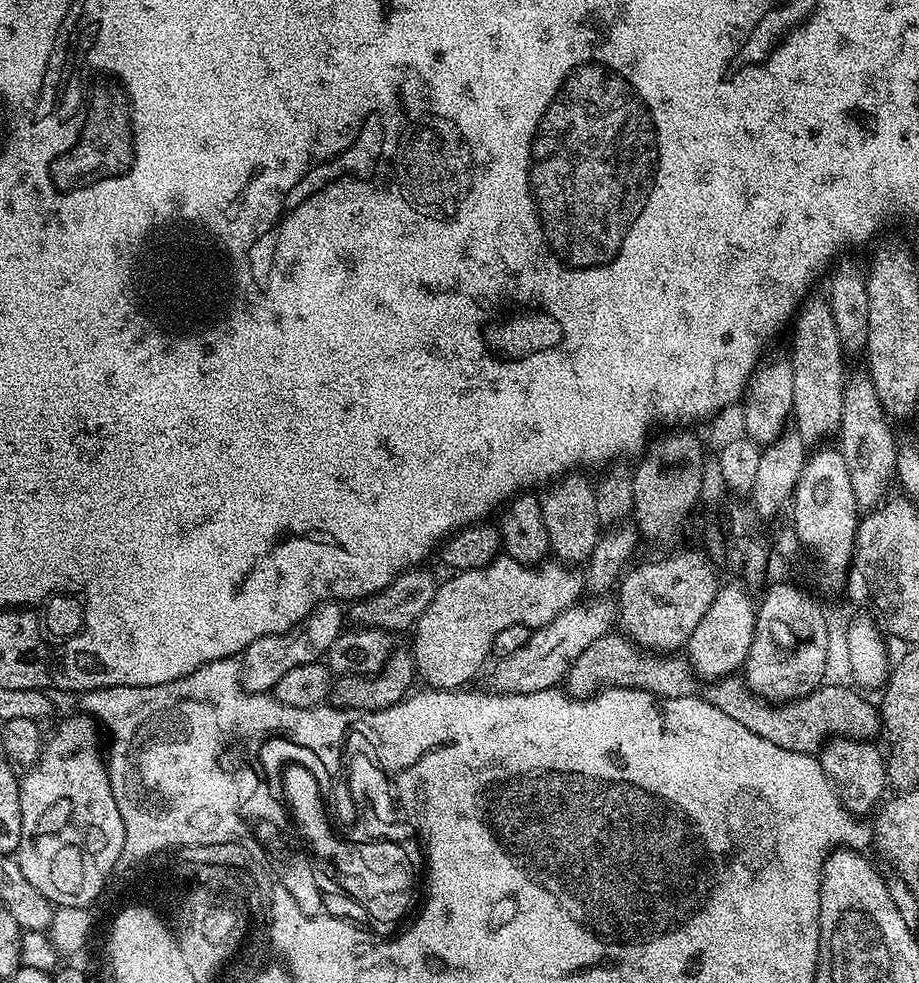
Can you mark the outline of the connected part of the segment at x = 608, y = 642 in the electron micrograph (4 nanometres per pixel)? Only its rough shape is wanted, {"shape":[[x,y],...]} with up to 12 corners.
{"shape":[[623,634],[588,646],[567,695],[637,688],[663,700],[698,692],[683,655],[649,652]]}

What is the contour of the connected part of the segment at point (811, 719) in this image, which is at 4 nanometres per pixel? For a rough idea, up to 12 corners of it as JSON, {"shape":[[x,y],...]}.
{"shape":[[740,674],[703,699],[785,754],[829,738],[871,741],[877,705],[828,682],[773,704]]}

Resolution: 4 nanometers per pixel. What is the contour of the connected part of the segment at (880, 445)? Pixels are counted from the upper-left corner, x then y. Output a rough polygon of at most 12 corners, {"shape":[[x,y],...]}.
{"shape":[[872,377],[844,381],[838,450],[857,509],[889,495],[896,440]]}

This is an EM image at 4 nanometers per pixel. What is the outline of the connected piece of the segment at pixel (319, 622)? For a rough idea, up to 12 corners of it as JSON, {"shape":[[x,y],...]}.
{"shape":[[339,603],[242,654],[240,682],[271,693],[294,666],[323,661],[346,628]]}

